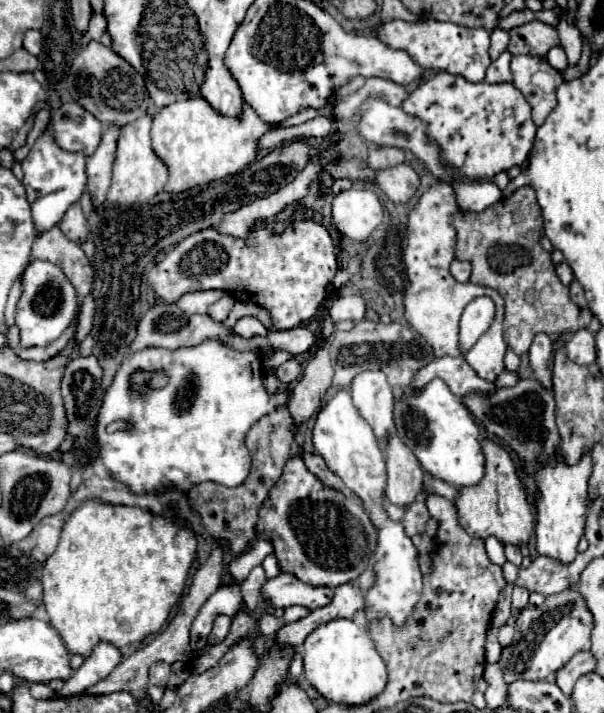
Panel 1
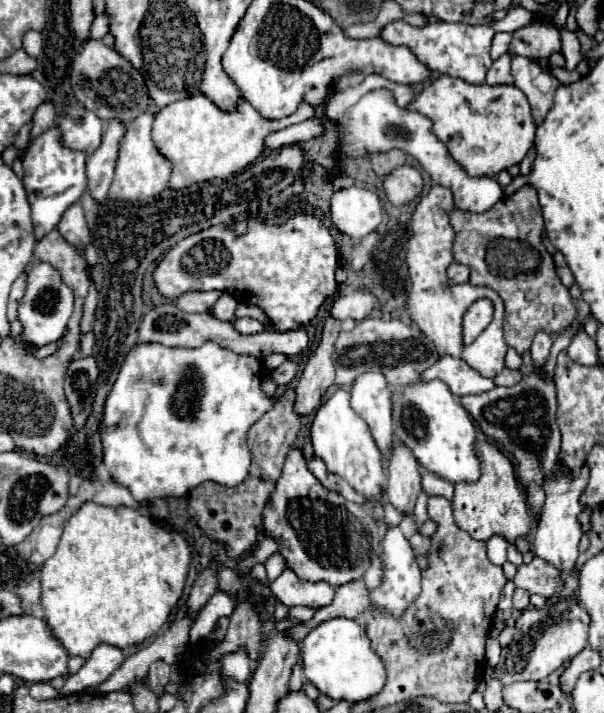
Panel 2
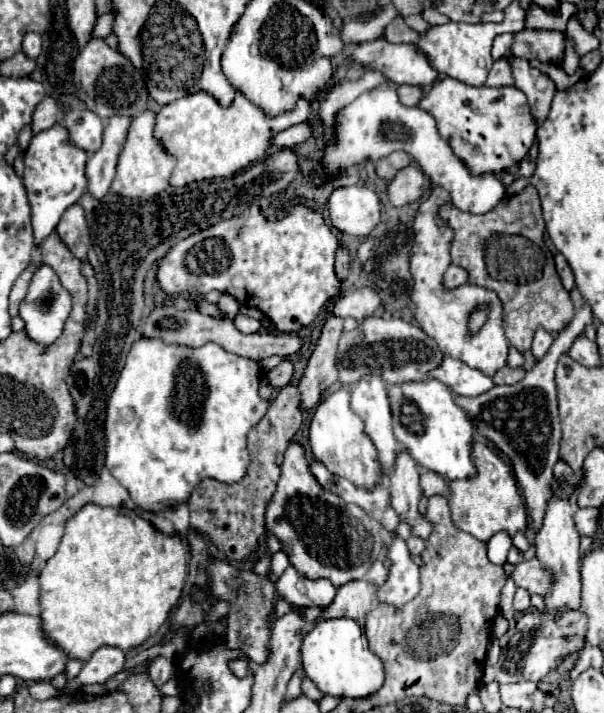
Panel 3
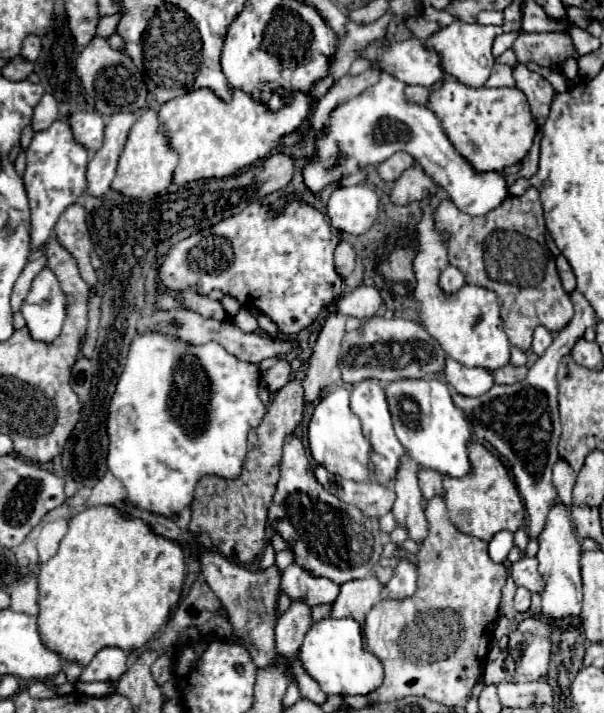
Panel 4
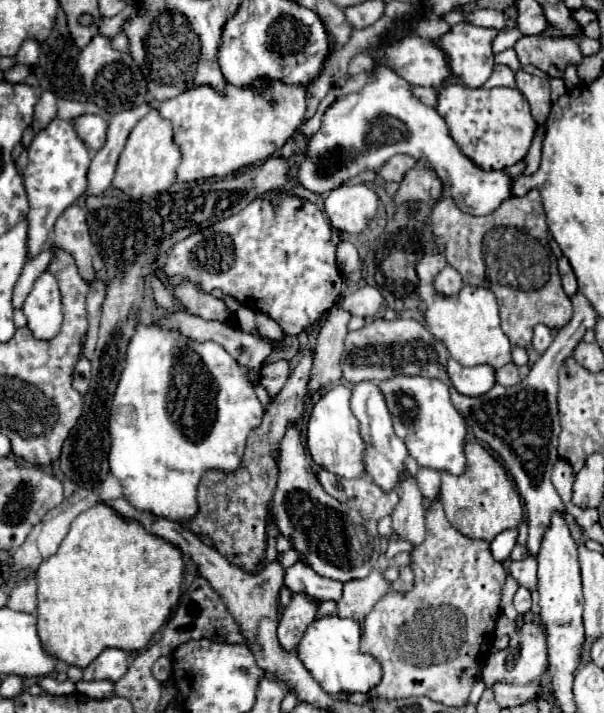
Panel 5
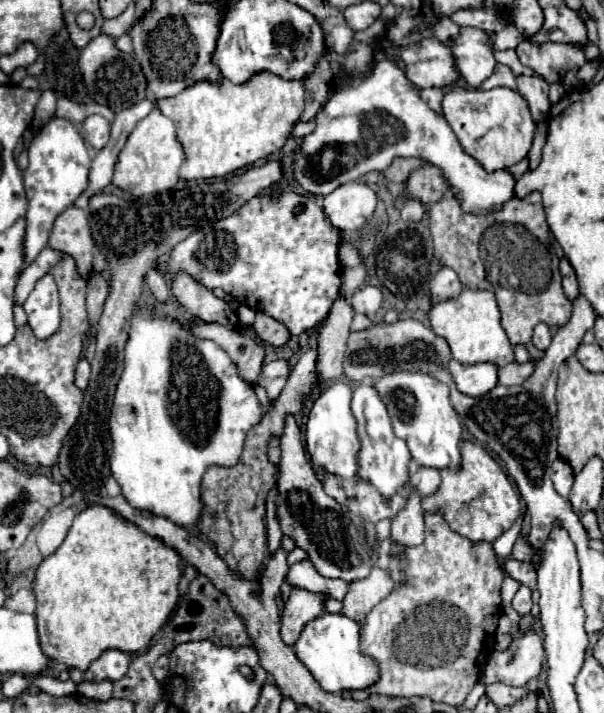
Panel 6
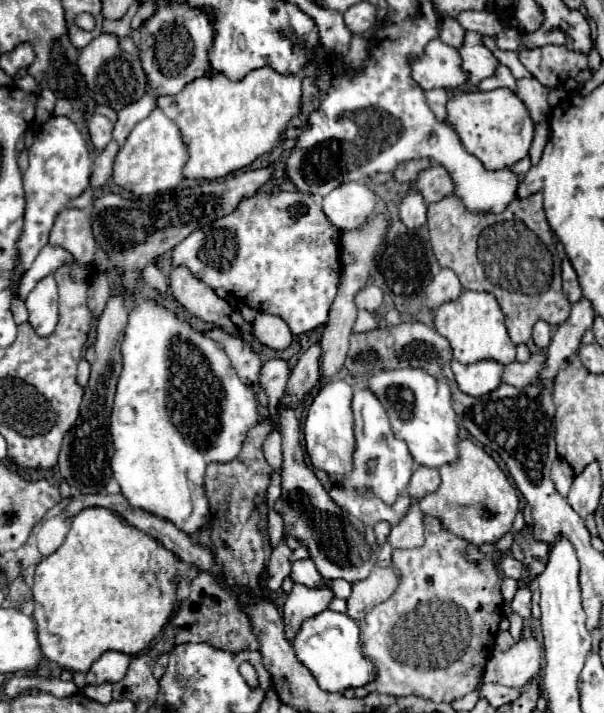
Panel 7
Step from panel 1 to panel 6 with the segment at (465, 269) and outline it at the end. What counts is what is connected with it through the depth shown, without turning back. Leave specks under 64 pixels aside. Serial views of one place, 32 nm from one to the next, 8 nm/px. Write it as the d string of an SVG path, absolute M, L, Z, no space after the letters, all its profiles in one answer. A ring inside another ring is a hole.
M440 268L428 284L430 290L430 302L444 302L450 298L456 298L462 292L462 282L458 278L458 274L452 268Z

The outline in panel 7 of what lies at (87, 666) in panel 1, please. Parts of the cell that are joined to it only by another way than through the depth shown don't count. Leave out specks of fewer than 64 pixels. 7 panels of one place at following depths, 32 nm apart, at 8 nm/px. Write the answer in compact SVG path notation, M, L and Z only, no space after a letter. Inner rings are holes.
M104 652L88 670L86 682L88 684L104 684L104 682L120 682L128 670L130 656L122 652Z

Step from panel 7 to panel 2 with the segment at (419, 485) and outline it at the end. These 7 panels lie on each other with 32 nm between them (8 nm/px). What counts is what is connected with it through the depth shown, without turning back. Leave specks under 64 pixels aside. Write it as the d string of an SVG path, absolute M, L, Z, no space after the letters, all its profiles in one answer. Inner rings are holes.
M426 472L426 474L422 476L422 490L424 490L428 496L438 494L438 496L444 496L444 498L448 498L448 500L452 498L452 484L450 484L448 480L432 474L432 472Z

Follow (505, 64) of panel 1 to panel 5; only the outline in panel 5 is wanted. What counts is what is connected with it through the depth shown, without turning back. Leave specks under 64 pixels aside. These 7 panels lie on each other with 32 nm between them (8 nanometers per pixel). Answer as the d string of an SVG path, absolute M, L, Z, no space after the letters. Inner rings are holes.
M496 64L492 76L484 82L484 88L496 88L496 86L508 86L508 88L516 88L514 82L514 72L508 66Z

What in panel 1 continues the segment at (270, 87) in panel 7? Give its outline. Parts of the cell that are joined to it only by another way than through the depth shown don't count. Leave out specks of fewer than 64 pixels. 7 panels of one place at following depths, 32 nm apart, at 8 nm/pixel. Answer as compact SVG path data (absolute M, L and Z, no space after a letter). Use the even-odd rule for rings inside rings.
M192 98L192 100L170 104L154 116L154 124L152 124L152 148L166 162L170 172L170 178L164 190L184 192L196 184L238 174L256 158L258 140L266 132L274 128L302 124L316 116L318 112L314 108L302 108L300 112L296 112L296 116L290 116L288 120L282 120L280 124L268 124L258 118L258 114L252 110L250 104L244 104L242 114L238 118L222 116L204 98Z

